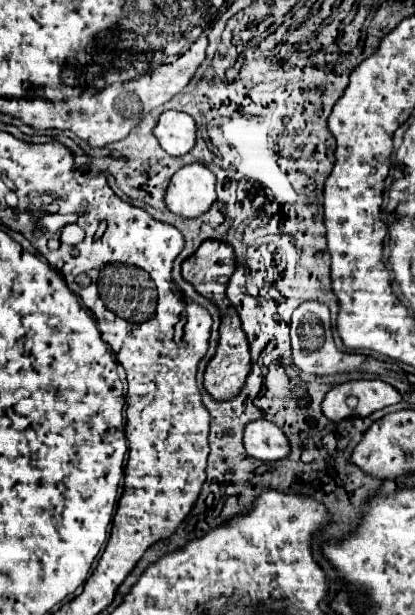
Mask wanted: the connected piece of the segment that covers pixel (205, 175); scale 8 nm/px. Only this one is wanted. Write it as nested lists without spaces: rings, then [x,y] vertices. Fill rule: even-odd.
[[[202,163],[178,169],[166,189],[166,207],[180,217],[196,219],[204,215],[216,201],[216,177]]]

